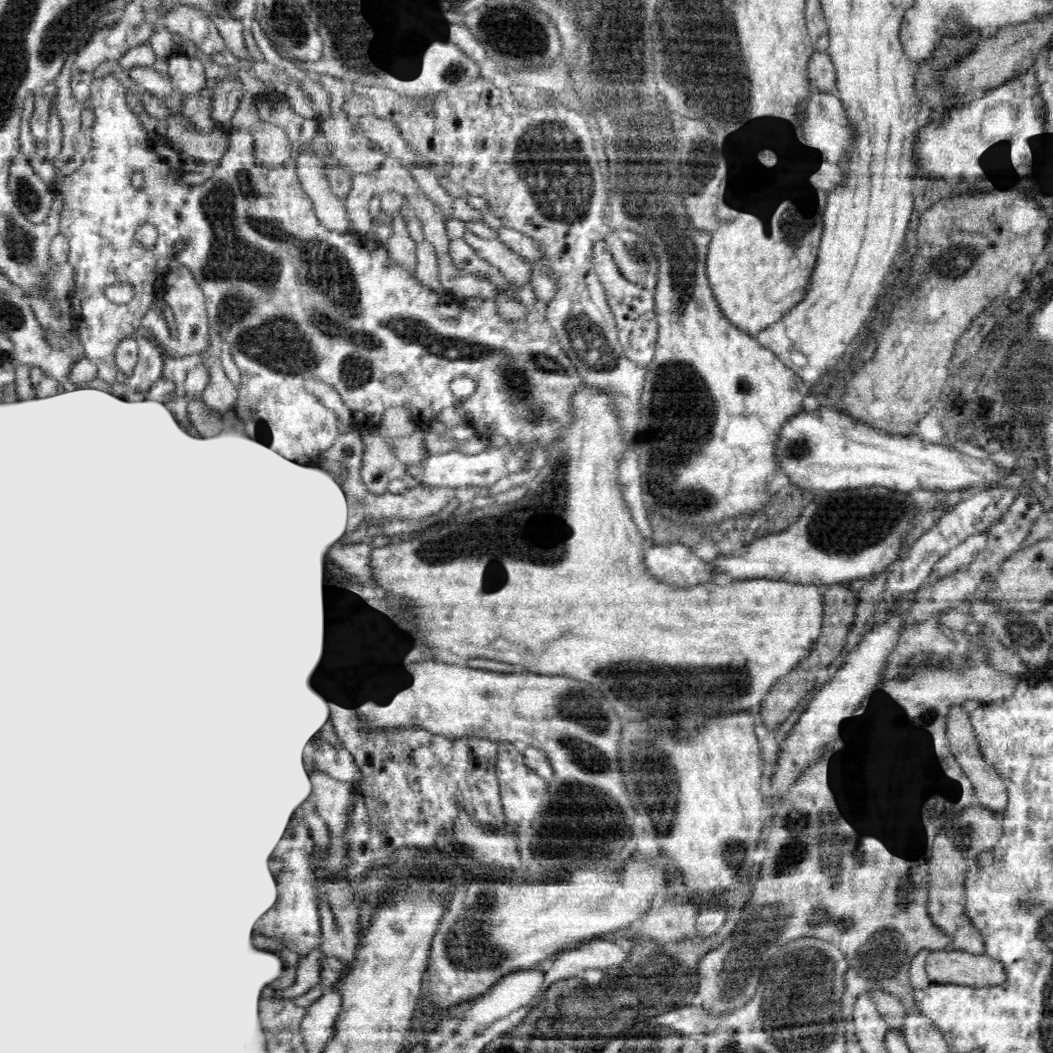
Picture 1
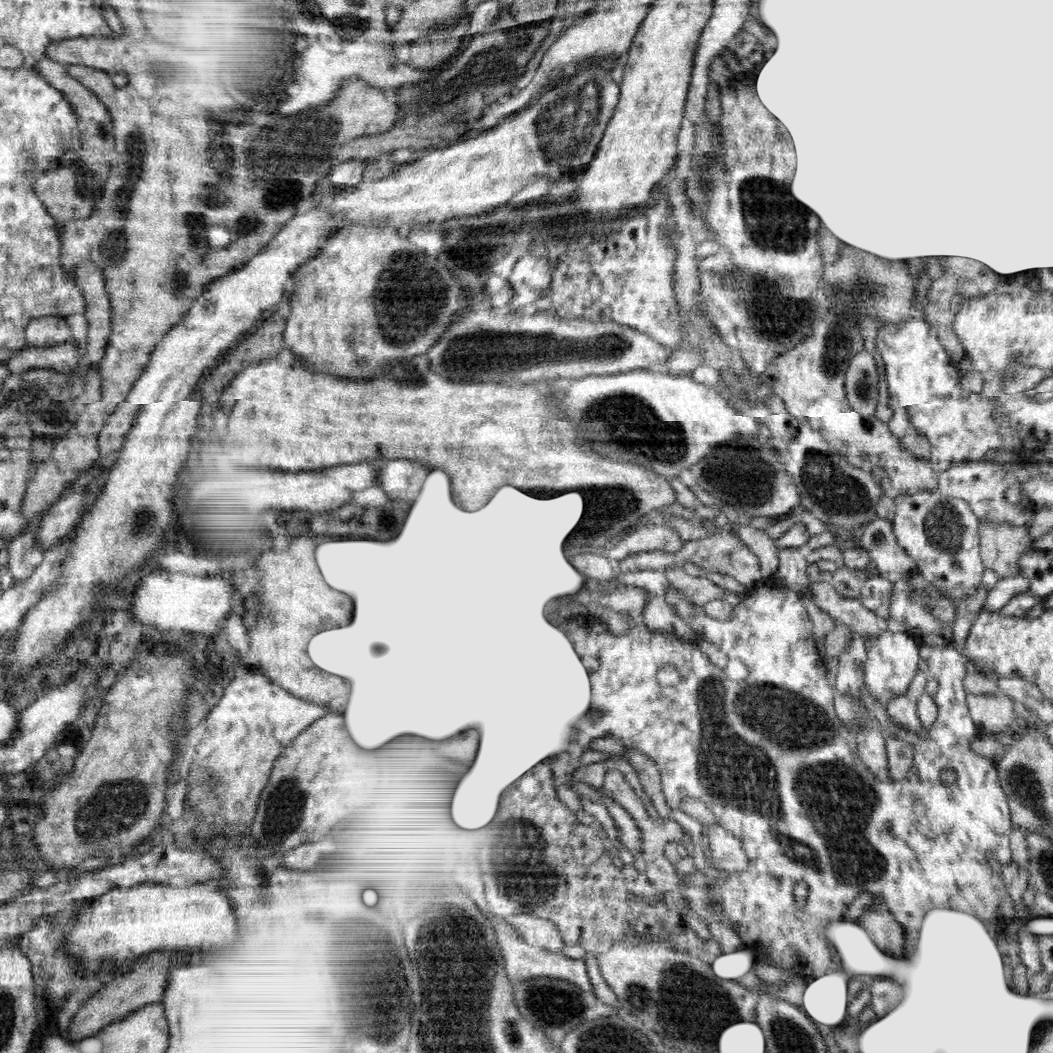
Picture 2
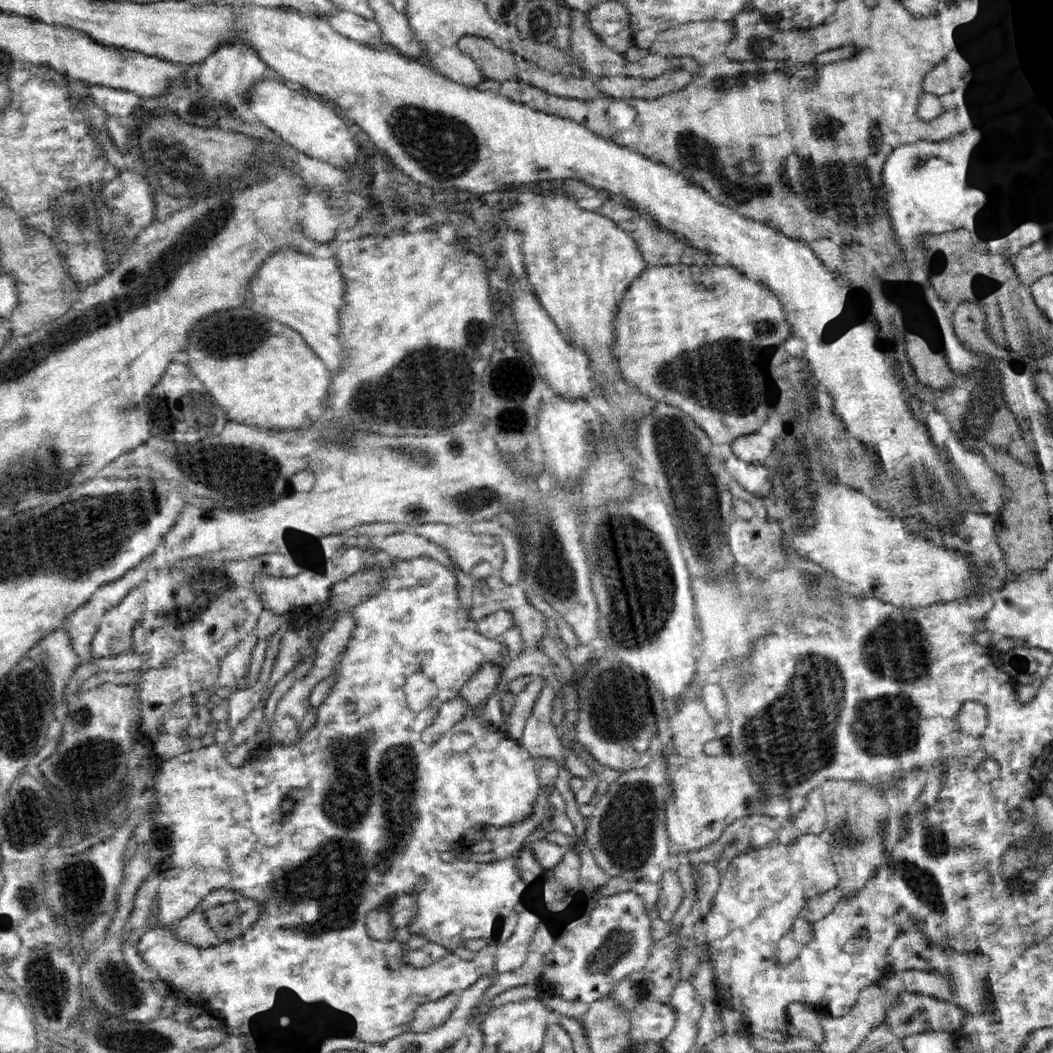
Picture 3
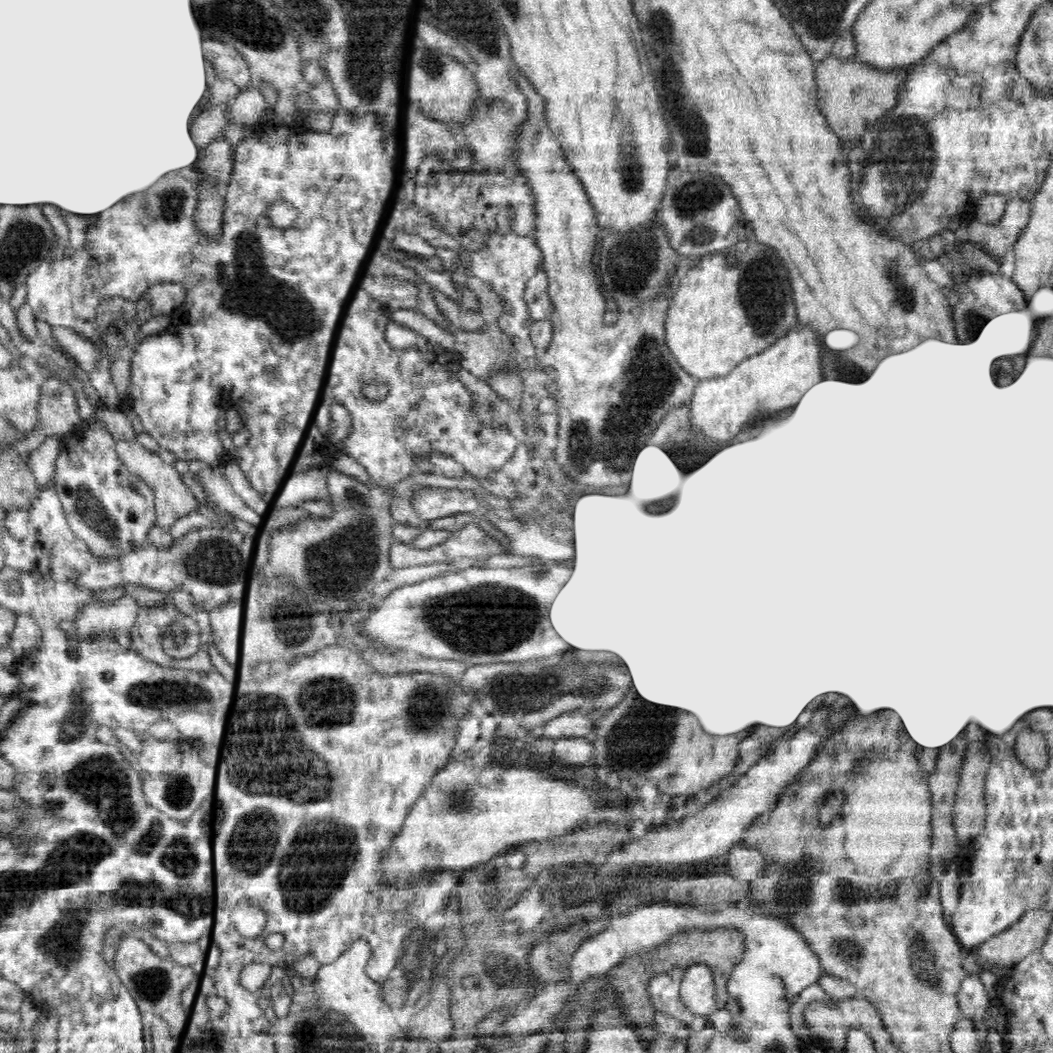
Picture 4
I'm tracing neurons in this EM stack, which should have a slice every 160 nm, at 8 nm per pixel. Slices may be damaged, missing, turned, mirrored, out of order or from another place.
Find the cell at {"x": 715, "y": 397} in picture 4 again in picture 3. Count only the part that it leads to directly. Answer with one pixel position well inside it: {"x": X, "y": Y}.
{"x": 303, "y": 292}

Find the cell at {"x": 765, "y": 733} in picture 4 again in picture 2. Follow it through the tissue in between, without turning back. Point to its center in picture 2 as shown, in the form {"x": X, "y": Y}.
{"x": 264, "y": 343}

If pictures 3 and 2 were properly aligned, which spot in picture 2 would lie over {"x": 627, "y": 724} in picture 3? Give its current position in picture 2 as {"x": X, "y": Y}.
{"x": 751, "y": 474}

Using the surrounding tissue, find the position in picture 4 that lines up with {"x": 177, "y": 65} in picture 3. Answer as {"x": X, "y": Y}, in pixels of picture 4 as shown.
{"x": 1051, "y": 268}

